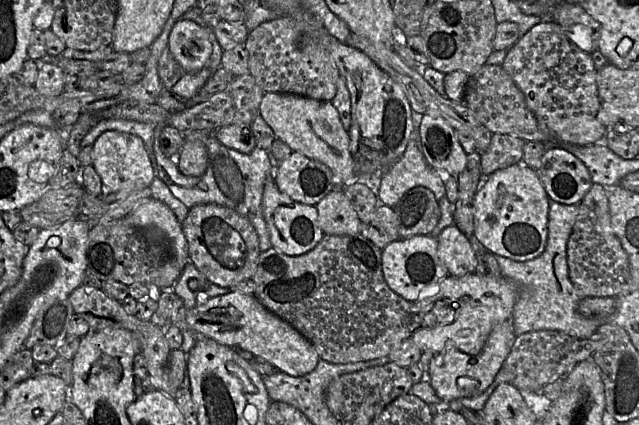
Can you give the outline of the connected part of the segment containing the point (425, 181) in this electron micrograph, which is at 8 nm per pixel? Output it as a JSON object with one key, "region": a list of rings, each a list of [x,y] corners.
{"region":[[[416,133],[416,136],[411,138],[408,142],[401,158],[385,171],[381,178],[377,178],[375,183],[370,184],[370,188],[377,194],[379,203],[389,207],[395,207],[404,194],[414,187],[421,186],[430,189],[436,200],[438,200],[441,212],[441,217],[437,226],[429,234],[429,236],[437,238],[443,229],[452,226],[454,223],[454,204],[452,204],[446,197],[445,177],[447,177],[445,174],[428,165],[425,156],[419,147],[418,133]]]}

